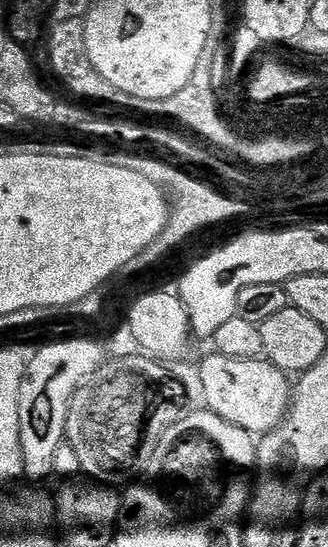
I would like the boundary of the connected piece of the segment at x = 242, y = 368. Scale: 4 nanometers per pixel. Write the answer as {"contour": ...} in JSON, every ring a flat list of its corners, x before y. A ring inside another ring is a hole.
{"contour":[[215,352,200,366,200,390,204,393,203,405,224,420,230,420,243,430,263,436,279,425,292,401,293,387,281,367,259,358,235,358]]}

